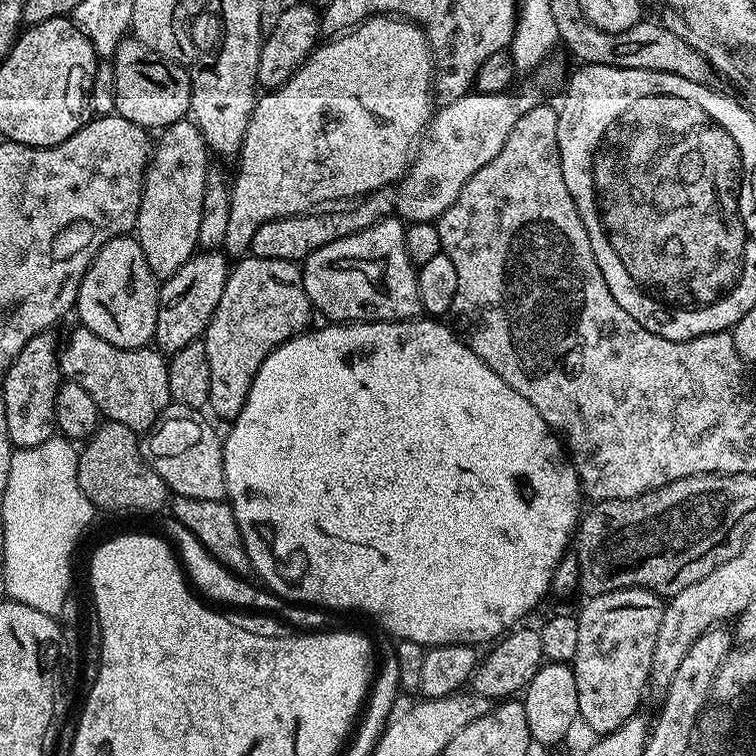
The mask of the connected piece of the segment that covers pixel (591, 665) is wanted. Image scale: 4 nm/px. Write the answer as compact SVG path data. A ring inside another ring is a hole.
M619 588L606 594L589 596L583 603L584 609L578 612L576 616L578 624L578 650L574 659L570 661L570 667L576 679L576 685L578 686L579 719L590 731L596 732L592 734L601 737L610 734L614 730L618 730L618 726L622 726L622 722L626 722L629 718L637 715L641 711L640 699L644 696L644 687L647 689L650 684L652 663L654 662L654 642L658 642L658 628L662 626L662 614L664 613L665 601L657 596L655 592L651 592L649 588Z

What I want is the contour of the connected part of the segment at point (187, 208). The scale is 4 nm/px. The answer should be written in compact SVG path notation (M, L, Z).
M185 118L174 122L159 133L160 145L155 145L144 173L144 193L136 219L134 235L146 254L146 262L163 282L178 274L182 266L198 251L198 225L202 223L202 194L210 163L210 149L204 143L198 126Z

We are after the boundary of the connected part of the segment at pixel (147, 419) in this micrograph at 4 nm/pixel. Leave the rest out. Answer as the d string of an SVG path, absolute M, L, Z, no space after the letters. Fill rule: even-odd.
M76 326L68 336L68 341L63 341L60 353L60 371L65 377L74 378L94 398L101 417L122 422L130 426L137 434L149 431L165 415L164 407L173 403L168 381L168 360L159 351L151 347L146 348L119 348L102 338L98 338L88 328Z

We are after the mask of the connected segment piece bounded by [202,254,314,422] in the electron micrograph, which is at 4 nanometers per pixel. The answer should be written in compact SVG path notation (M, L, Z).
M251 254L237 259L228 273L226 290L222 290L222 302L218 302L218 310L214 310L212 321L202 337L206 346L206 358L210 358L210 394L207 407L213 408L225 422L235 420L250 394L250 386L264 359L275 348L305 331L309 327L308 319L311 316L314 316L314 309L304 289L304 274L299 263Z

